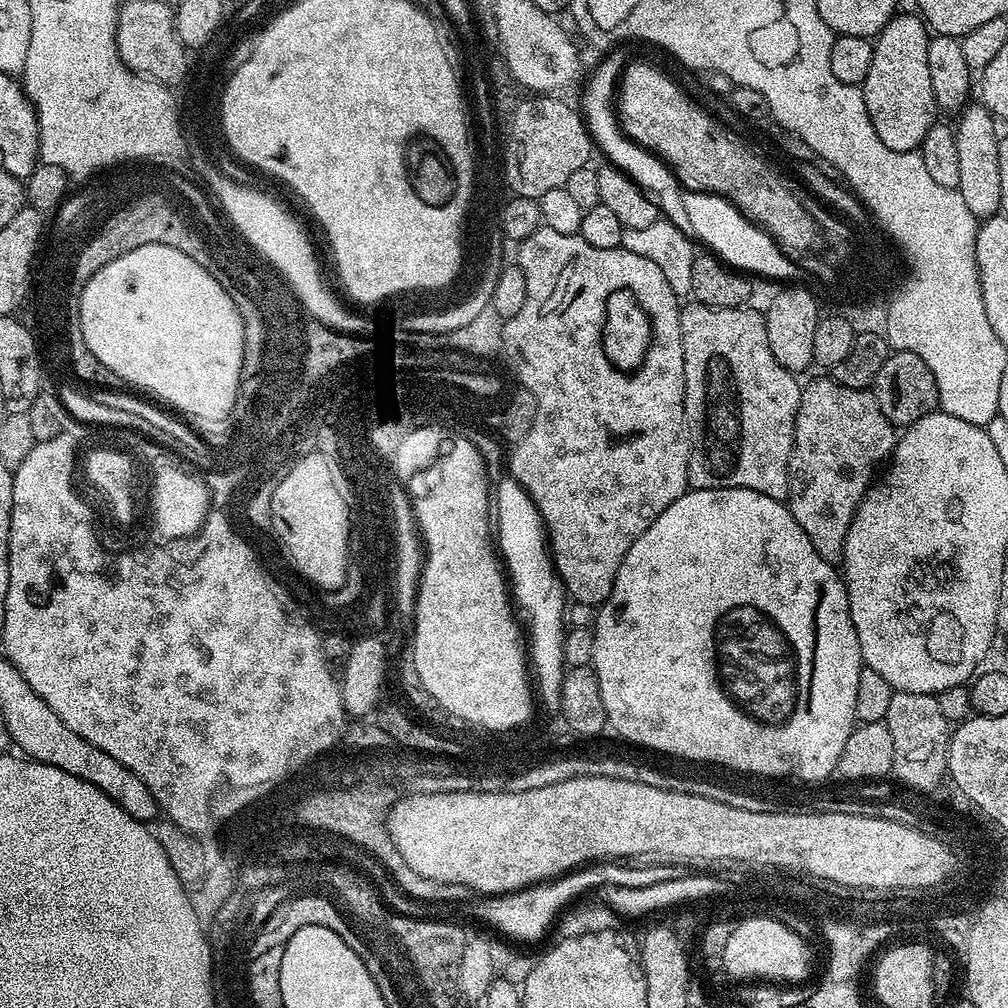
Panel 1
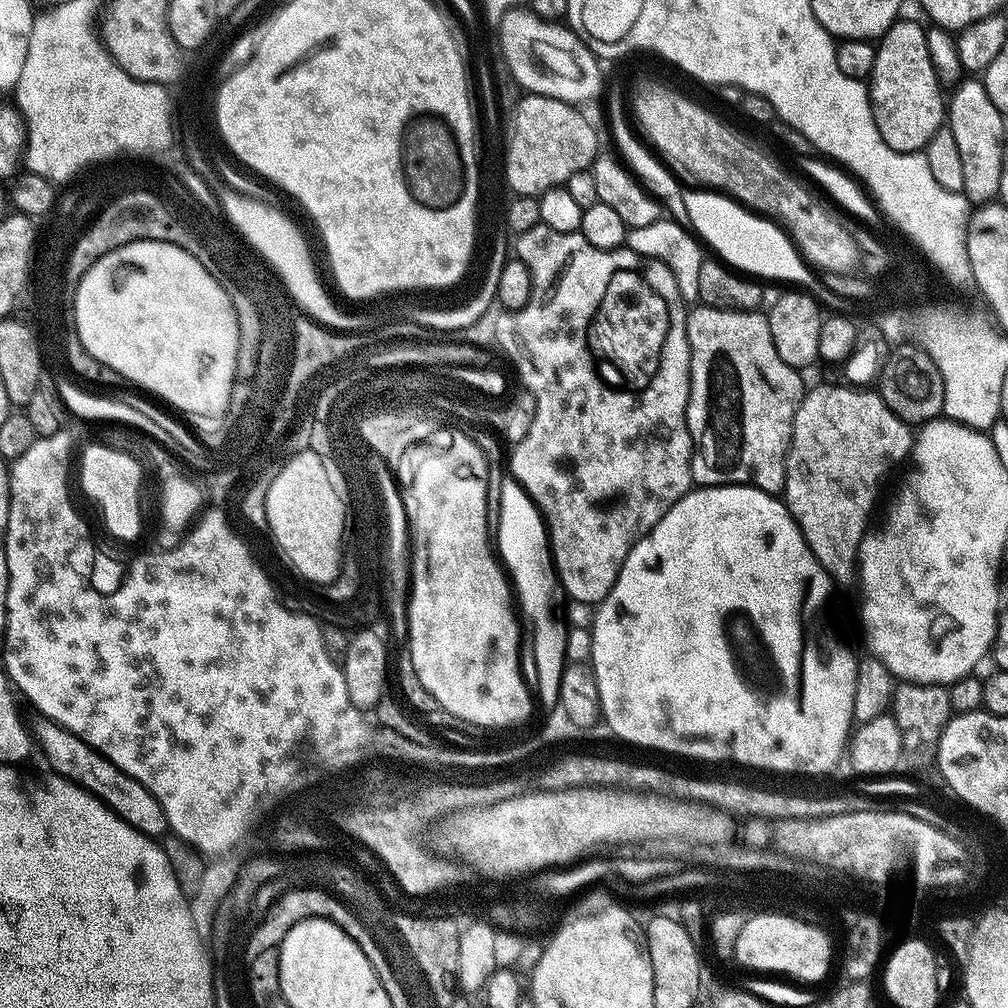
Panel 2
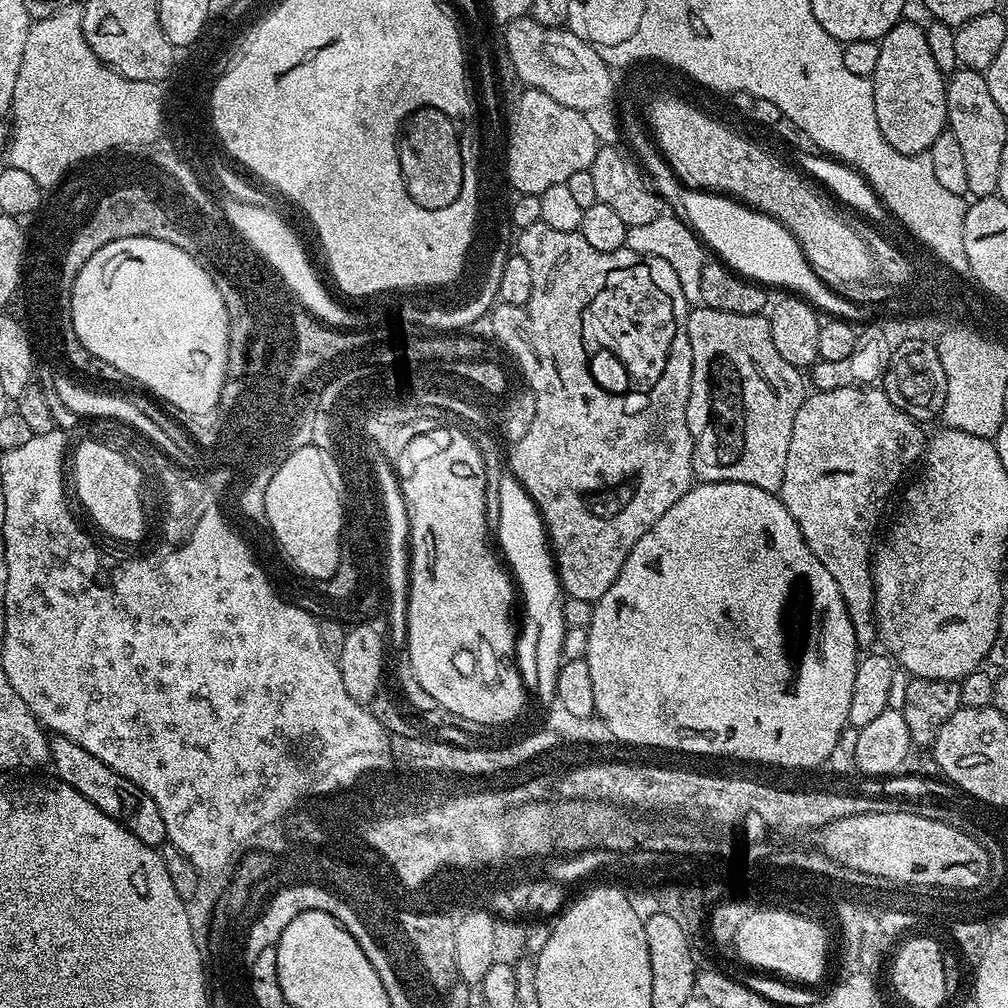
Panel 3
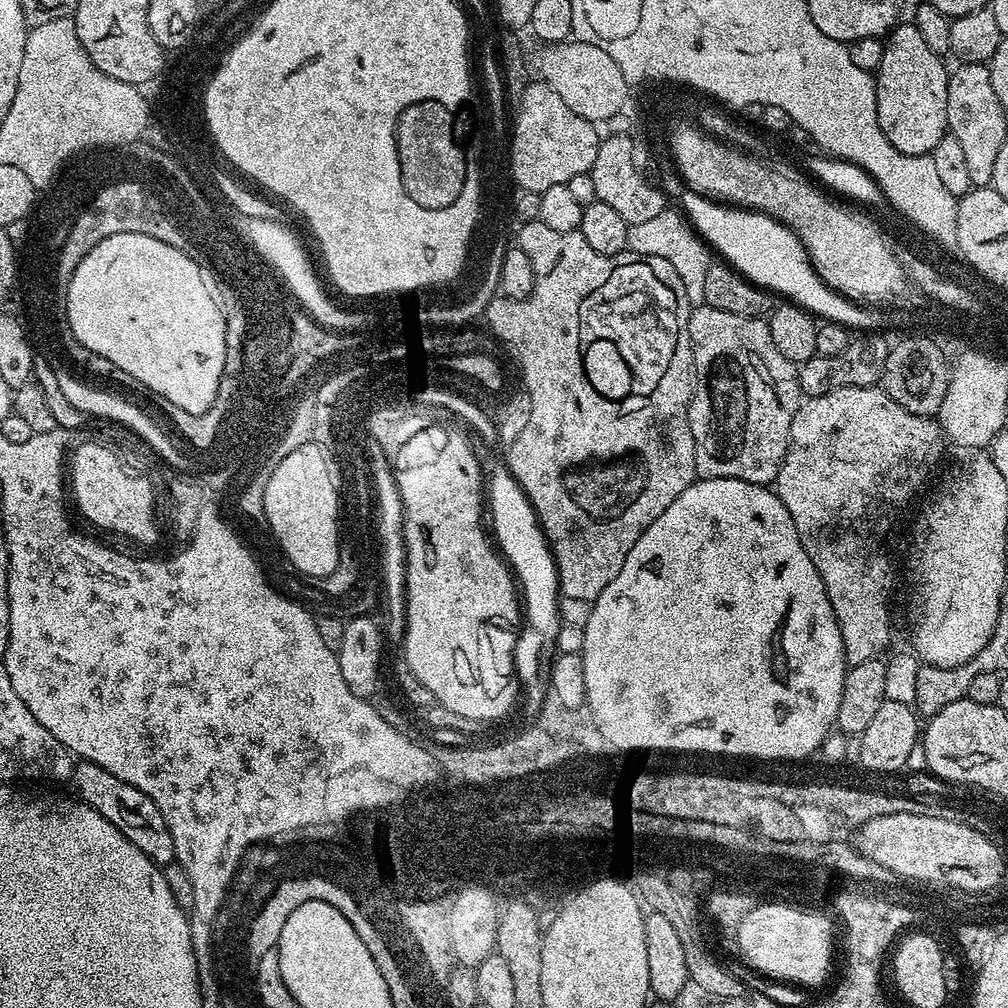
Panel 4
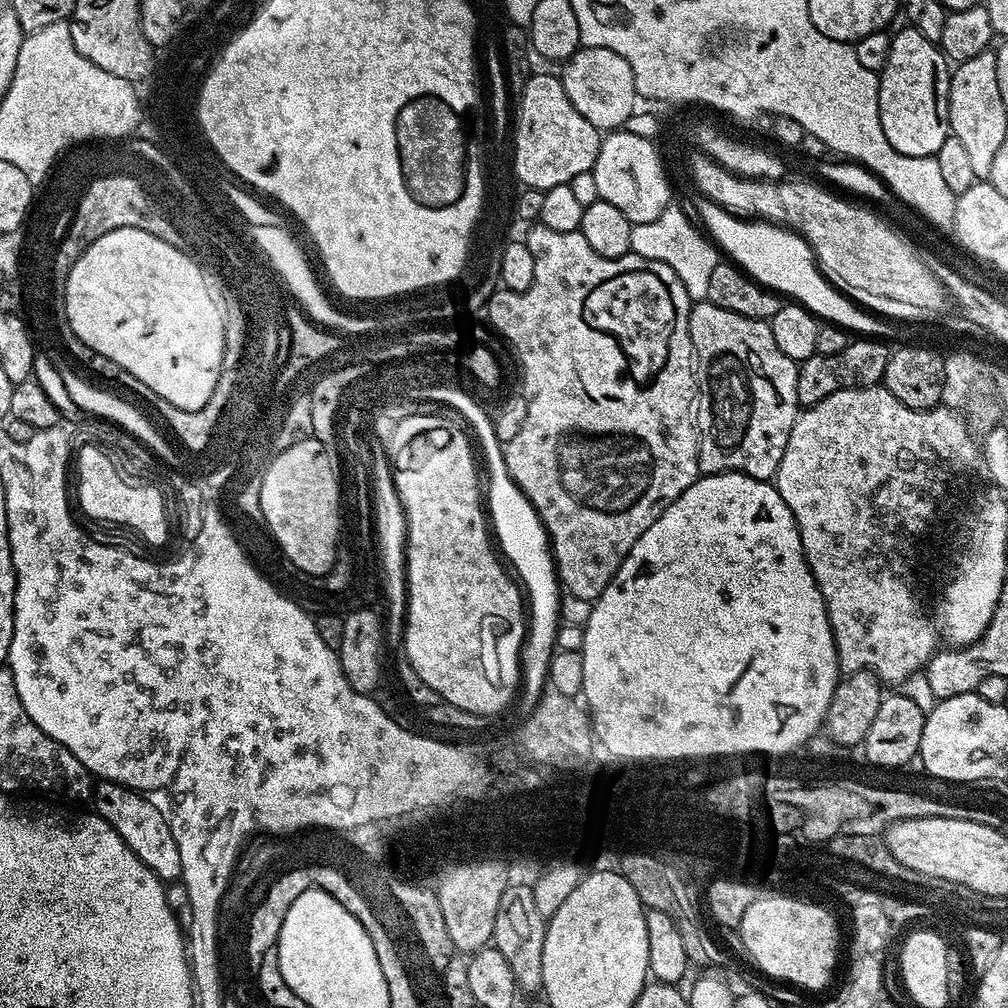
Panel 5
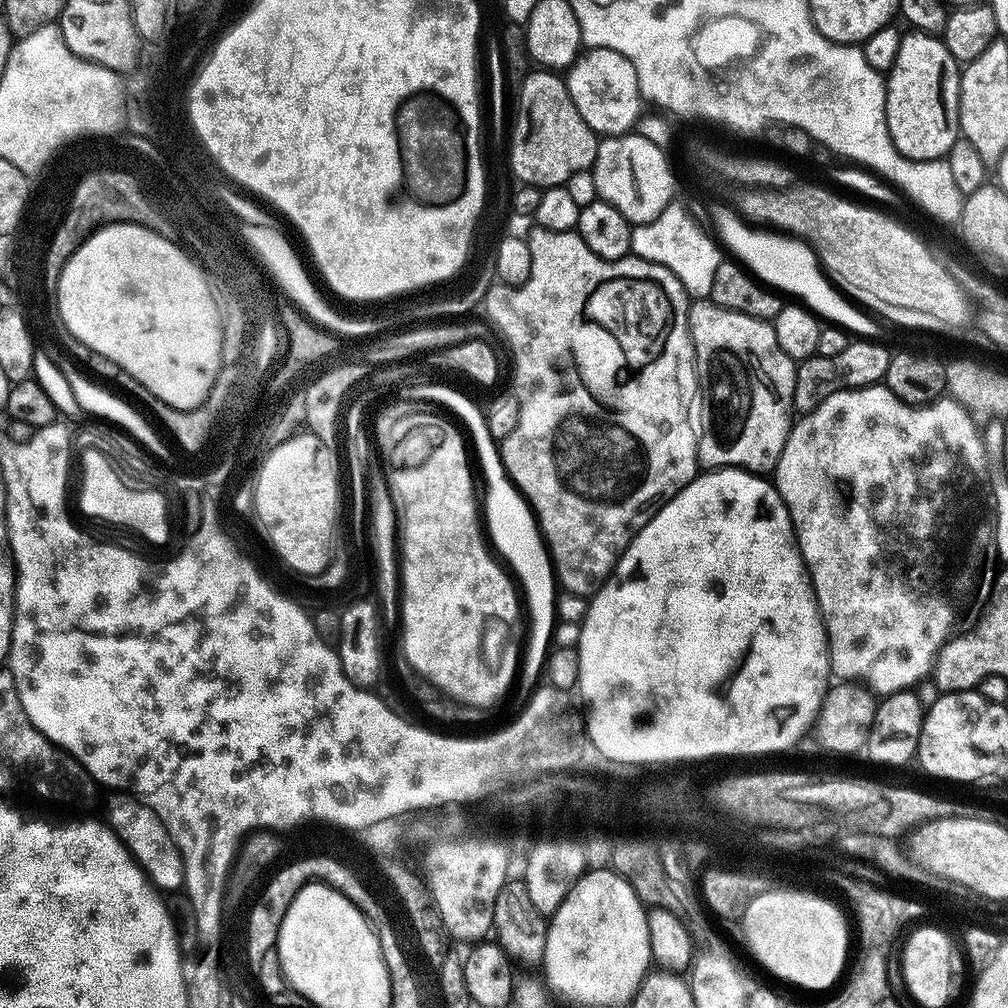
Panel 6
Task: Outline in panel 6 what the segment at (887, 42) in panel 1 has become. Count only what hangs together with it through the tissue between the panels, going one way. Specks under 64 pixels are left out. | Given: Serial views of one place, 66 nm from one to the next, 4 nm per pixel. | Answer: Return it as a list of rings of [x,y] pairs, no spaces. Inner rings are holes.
[[[908,30],[901,35],[898,46],[898,58],[894,58],[892,67],[886,73],[886,126],[894,146],[906,158],[911,160],[938,160],[947,157],[948,151],[954,146],[958,138],[958,128],[948,117],[948,104],[944,96],[952,102],[960,98],[961,65],[952,57],[950,50],[946,50],[943,39],[930,32]]]

